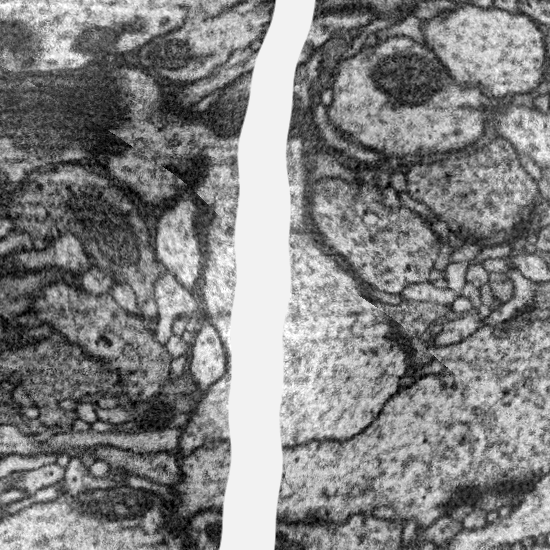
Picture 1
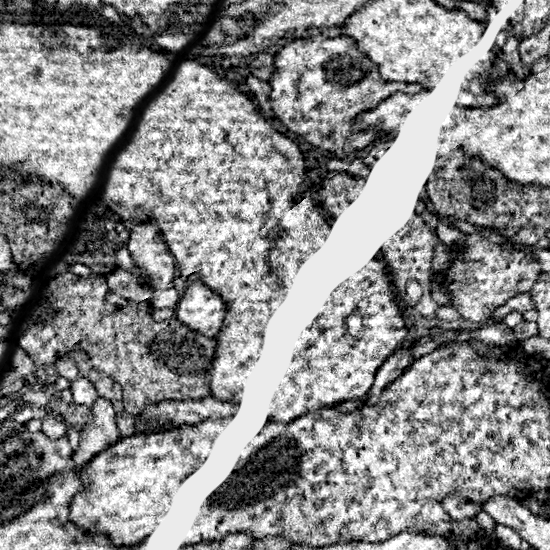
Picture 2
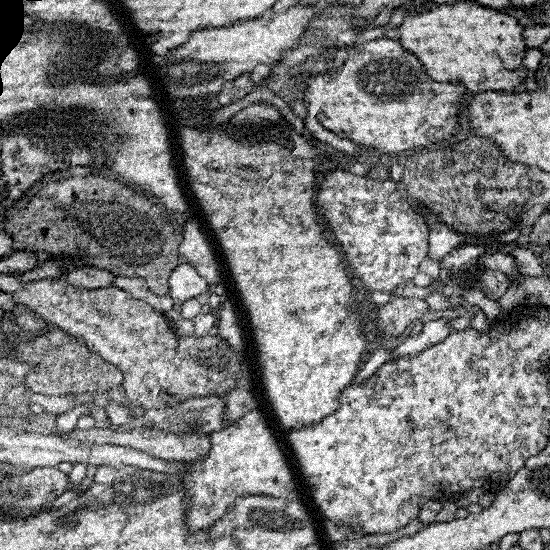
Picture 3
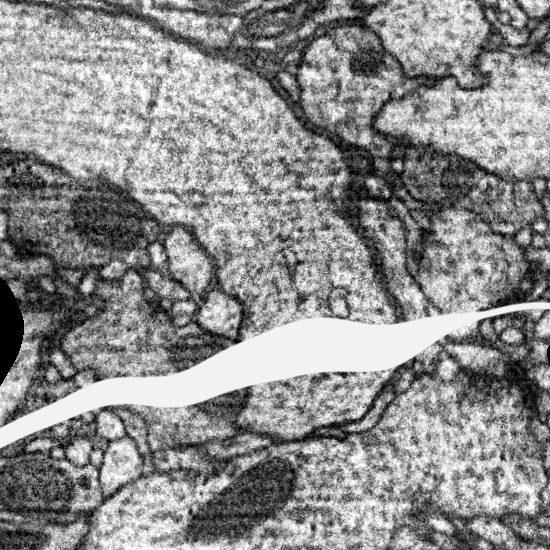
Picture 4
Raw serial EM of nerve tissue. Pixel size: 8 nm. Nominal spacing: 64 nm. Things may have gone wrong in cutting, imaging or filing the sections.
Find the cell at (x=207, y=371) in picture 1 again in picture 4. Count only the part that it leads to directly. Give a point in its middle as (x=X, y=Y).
(x=219, y=314)

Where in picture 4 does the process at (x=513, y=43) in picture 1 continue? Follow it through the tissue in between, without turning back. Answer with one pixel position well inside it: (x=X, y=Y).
(x=432, y=32)

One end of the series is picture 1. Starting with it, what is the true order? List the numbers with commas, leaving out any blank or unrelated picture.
1, 3, 2, 4

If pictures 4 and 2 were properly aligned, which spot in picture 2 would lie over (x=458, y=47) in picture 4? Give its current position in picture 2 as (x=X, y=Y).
(x=440, y=59)

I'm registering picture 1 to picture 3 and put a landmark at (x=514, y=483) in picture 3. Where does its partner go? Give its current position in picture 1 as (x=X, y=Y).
(x=539, y=488)

